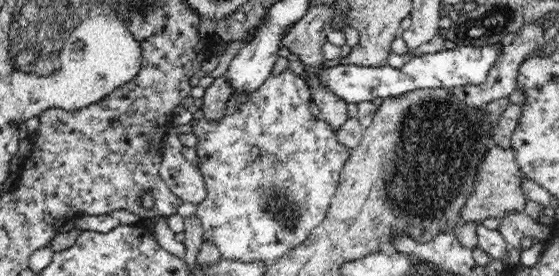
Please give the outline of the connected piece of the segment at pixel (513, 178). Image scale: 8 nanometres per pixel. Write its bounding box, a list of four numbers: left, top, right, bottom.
[462,145,528,223]

